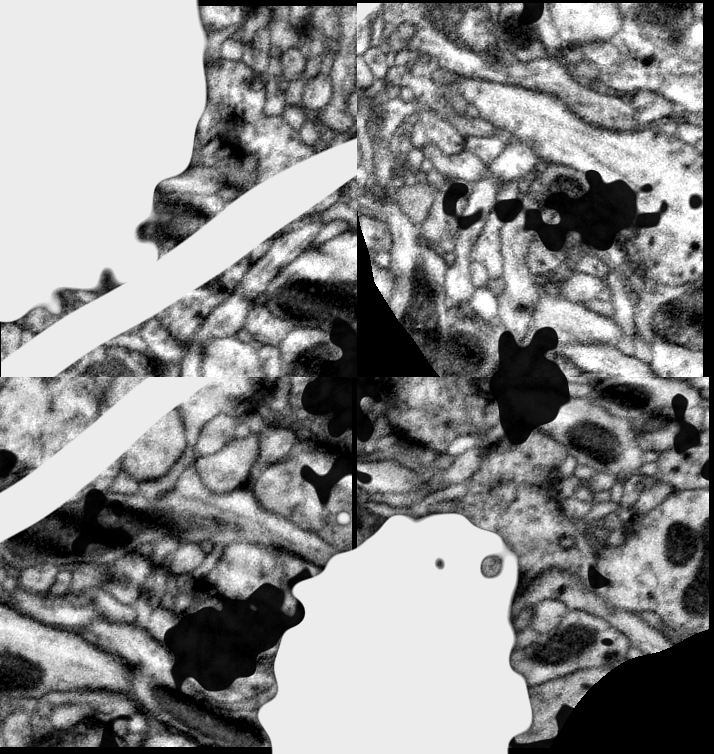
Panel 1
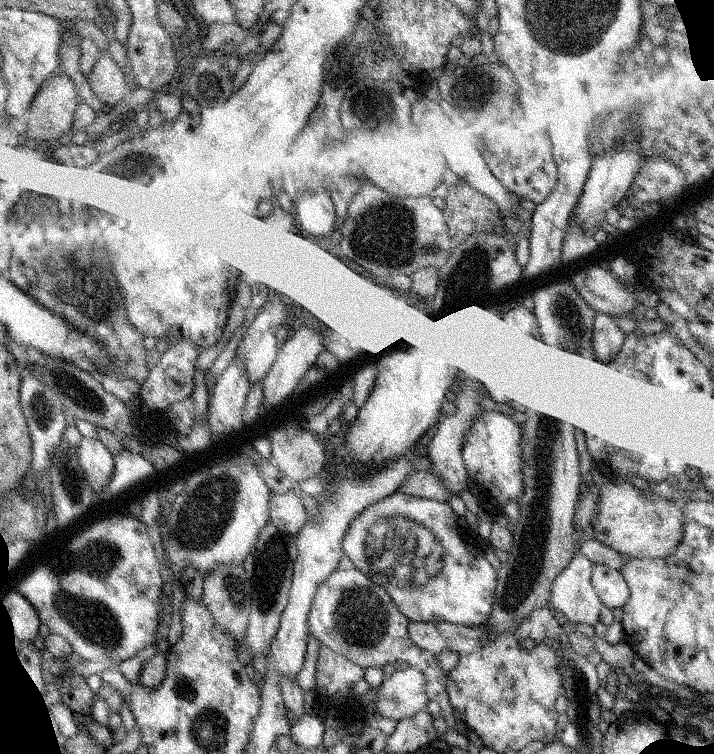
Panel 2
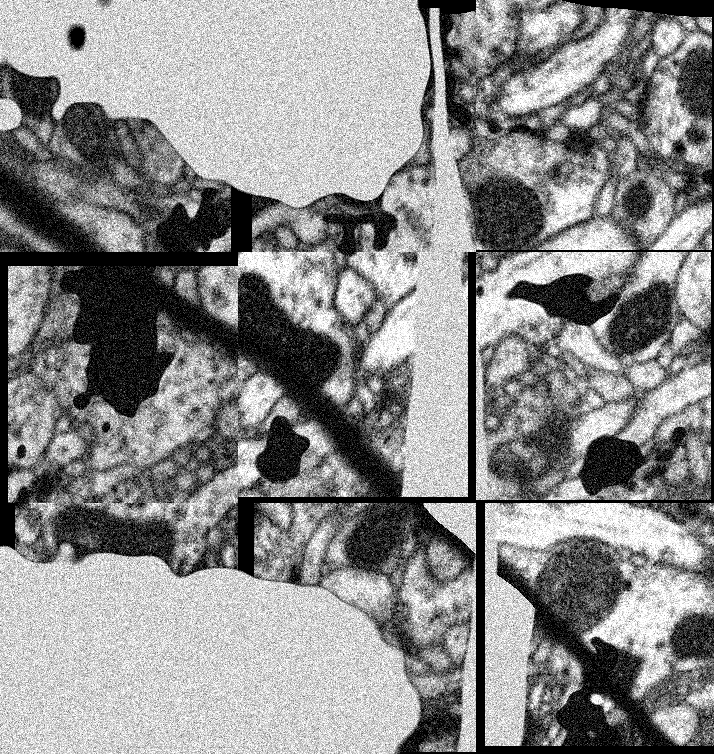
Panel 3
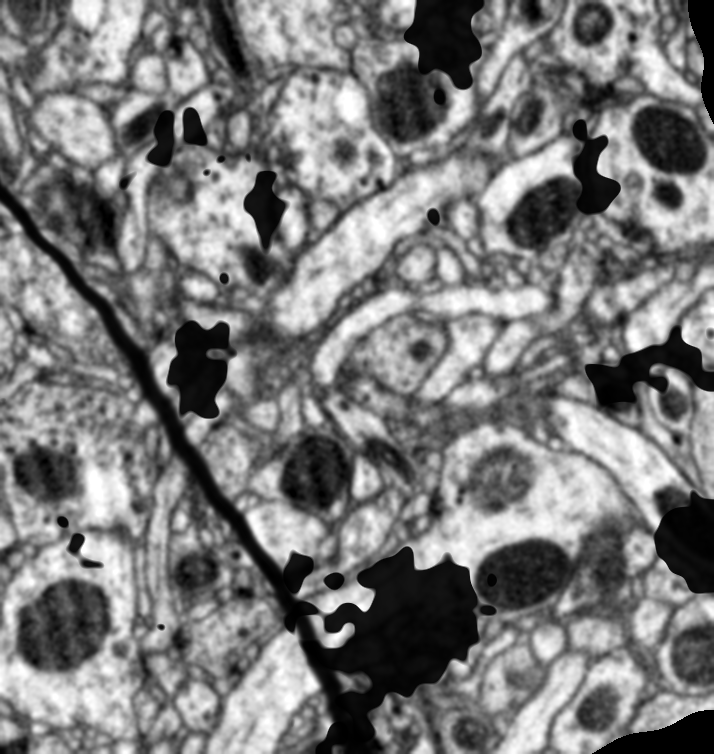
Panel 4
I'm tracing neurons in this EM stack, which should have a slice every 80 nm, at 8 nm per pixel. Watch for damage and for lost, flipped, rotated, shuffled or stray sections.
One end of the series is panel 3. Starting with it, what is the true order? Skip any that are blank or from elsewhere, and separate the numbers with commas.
3, 4, 2, 1

